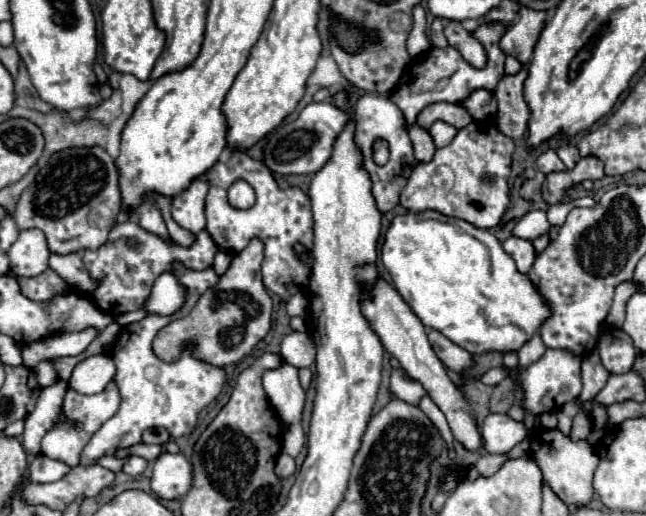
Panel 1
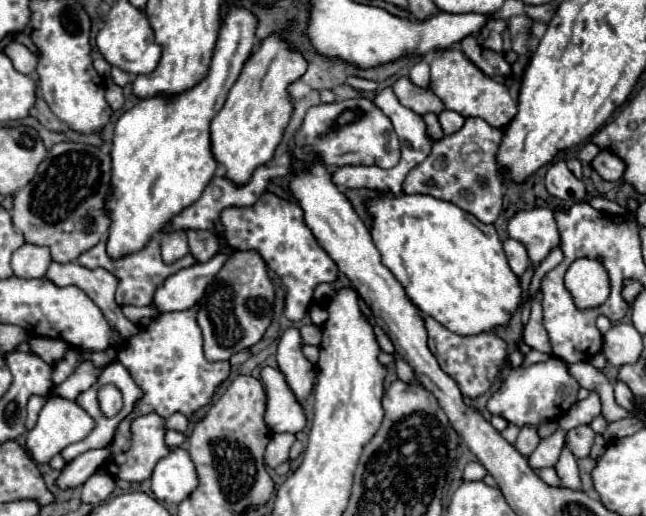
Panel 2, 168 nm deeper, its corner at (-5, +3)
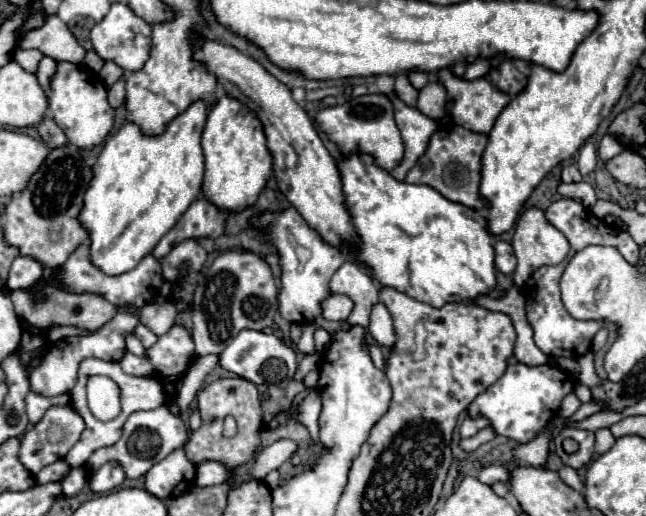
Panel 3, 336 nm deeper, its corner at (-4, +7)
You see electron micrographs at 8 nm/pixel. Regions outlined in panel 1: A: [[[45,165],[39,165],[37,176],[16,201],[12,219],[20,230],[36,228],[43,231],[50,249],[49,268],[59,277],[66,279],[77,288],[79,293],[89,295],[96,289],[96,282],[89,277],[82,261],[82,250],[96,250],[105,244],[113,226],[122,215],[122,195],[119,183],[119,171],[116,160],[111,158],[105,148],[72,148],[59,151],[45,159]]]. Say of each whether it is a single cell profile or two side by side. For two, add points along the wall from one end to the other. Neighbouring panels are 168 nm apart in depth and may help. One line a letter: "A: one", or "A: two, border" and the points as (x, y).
A: two, border (50, 252), (65, 254), (71, 251), (78, 251), (80, 253)

